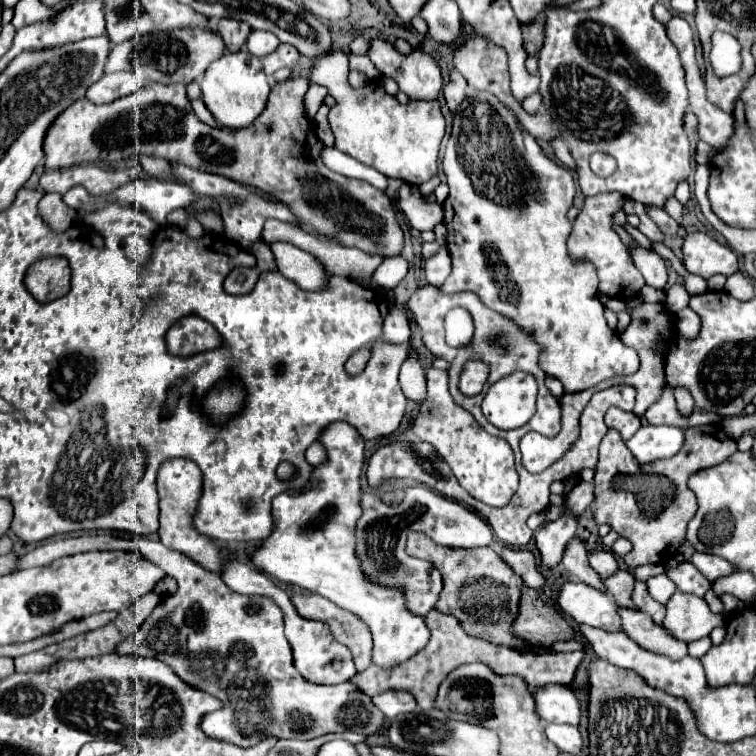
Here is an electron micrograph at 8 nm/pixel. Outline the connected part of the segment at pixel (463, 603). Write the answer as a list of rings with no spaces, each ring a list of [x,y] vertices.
[[[409,531],[407,553],[411,557],[431,561],[443,575],[443,591],[435,609],[457,617],[461,627],[471,637],[493,641],[497,645],[507,645],[519,651],[527,647],[527,643],[521,637],[515,637],[511,633],[511,625],[519,615],[519,597],[521,597],[523,579],[491,547],[451,549],[451,547],[435,545],[423,533]]]

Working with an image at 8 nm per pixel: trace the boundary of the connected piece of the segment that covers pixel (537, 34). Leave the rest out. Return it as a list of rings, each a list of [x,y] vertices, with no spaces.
[[[529,23],[529,25],[523,25],[521,29],[523,29],[523,39],[525,39],[525,51],[529,55],[535,55],[543,45],[543,37],[541,37],[543,25]]]

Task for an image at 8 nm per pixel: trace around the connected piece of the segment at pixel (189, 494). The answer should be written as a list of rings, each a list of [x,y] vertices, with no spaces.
[[[169,459],[161,465],[157,475],[157,489],[161,497],[161,527],[159,527],[159,539],[169,549],[177,549],[195,563],[203,565],[203,569],[211,573],[223,573],[227,561],[231,559],[231,551],[227,547],[217,547],[209,537],[197,533],[193,527],[193,519],[197,513],[203,479],[199,473],[199,467],[191,459]]]

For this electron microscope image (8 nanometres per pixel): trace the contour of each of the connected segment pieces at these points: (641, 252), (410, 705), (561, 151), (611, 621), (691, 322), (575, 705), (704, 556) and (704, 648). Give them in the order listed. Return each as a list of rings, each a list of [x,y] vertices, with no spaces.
[[[635,245],[629,251],[631,251],[633,263],[641,271],[645,283],[651,285],[651,287],[655,287],[655,289],[665,289],[665,285],[667,285],[665,261],[655,251],[647,251],[647,249],[639,247],[639,245]]]
[[[385,691],[373,697],[373,703],[379,711],[383,711],[385,719],[395,719],[397,715],[411,713],[415,709],[415,697],[407,691]]]
[[[555,139],[553,143],[553,149],[555,149],[555,155],[557,155],[557,159],[567,167],[567,169],[571,169],[571,171],[575,171],[575,159],[571,157],[571,153],[569,153],[569,149],[567,149],[567,145],[561,141],[561,139]]]
[[[567,581],[559,591],[559,607],[577,623],[607,631],[623,631],[621,617],[617,613],[619,607],[601,589],[579,581]]]
[[[685,307],[685,309],[681,309],[677,313],[677,331],[683,337],[693,339],[699,333],[699,329],[701,329],[701,319],[699,319],[699,315],[693,309]]]
[[[547,685],[535,689],[533,693],[537,703],[537,713],[547,723],[569,723],[579,725],[581,721],[581,703],[565,685]]]
[[[695,553],[691,559],[689,559],[709,581],[715,581],[719,577],[725,577],[725,575],[731,575],[735,573],[735,565],[731,565],[729,561],[723,561],[721,557],[715,557],[715,555],[709,555],[709,553]]]
[[[699,639],[695,643],[689,643],[689,655],[691,657],[703,657],[707,651],[711,649],[711,645],[707,645],[707,639]]]

